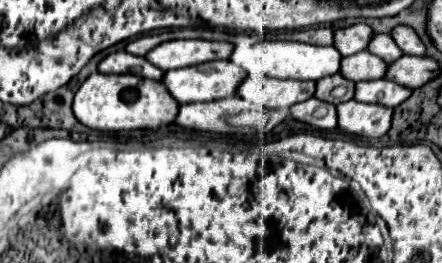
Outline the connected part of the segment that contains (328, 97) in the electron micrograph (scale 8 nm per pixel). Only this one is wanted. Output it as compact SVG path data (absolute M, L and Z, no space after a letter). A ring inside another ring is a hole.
M340 73L330 75L330 77L324 77L324 79L320 79L320 81L316 83L316 97L318 97L318 99L324 99L324 101L328 101L328 103L338 105L338 103L348 101L348 99L354 97L354 83L348 81L346 77L342 77ZM340 85L346 85L348 93L346 93L344 97L334 97L332 91L334 91L336 87L340 87Z

